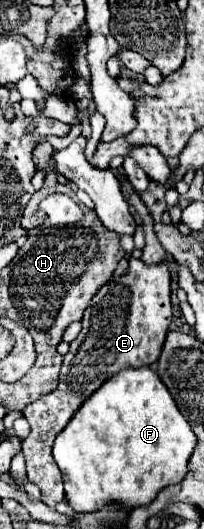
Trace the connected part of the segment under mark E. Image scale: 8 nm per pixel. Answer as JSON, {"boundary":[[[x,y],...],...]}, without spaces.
{"boundary":[[[130,257],[128,261],[128,273],[116,281],[108,281],[92,297],[92,303],[82,317],[82,331],[78,339],[70,343],[70,351],[64,355],[56,391],[40,397],[24,409],[24,417],[30,423],[30,435],[22,441],[26,471],[28,479],[40,487],[42,501],[48,507],[64,501],[62,473],[52,457],[56,435],[70,423],[84,401],[98,387],[102,387],[106,379],[126,367],[152,365],[160,357],[168,327],[172,323],[168,263],[146,267],[140,259]]]}

